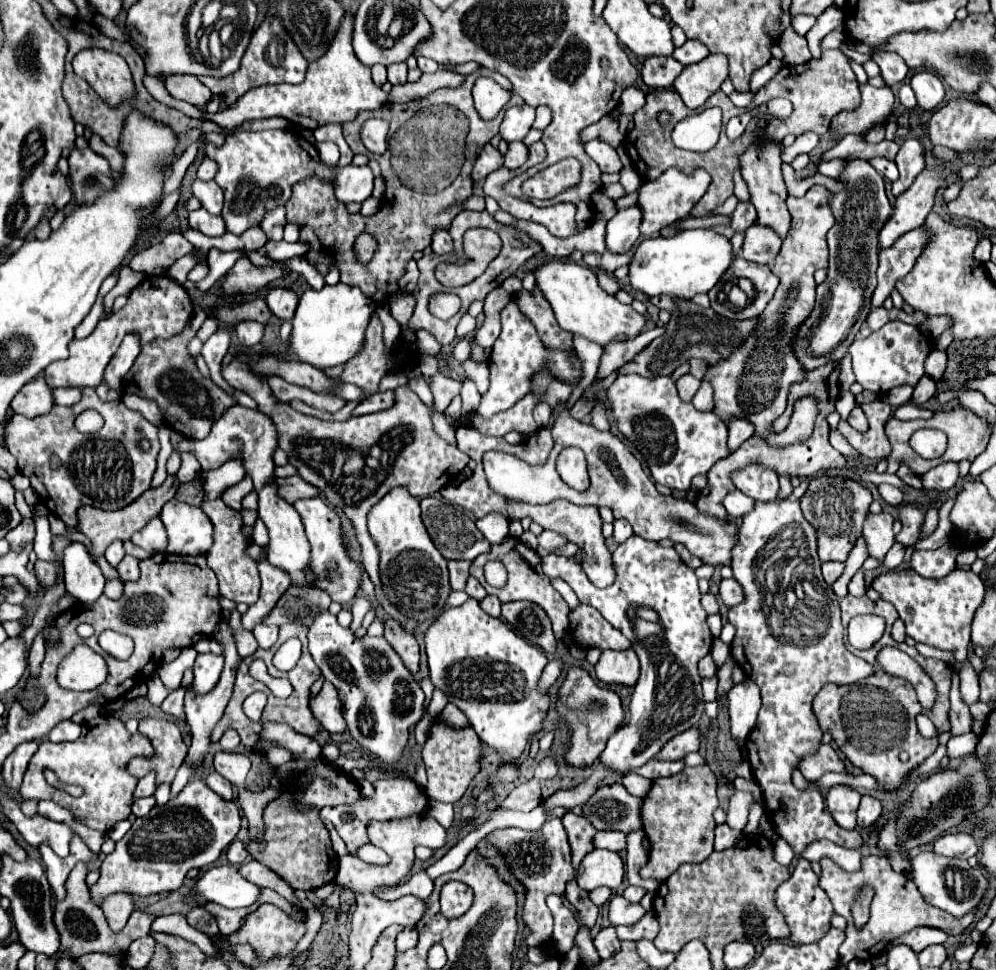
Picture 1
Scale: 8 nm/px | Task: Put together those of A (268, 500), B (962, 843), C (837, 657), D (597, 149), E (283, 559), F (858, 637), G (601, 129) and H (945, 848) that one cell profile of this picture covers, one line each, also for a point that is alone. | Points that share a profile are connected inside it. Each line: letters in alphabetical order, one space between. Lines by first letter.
A E
B H
C
D
F
G

